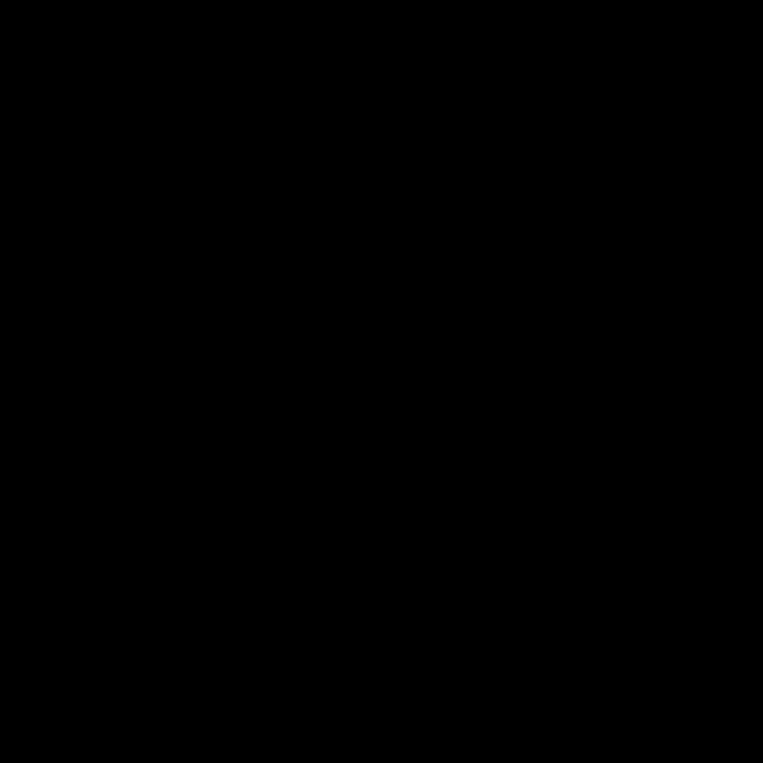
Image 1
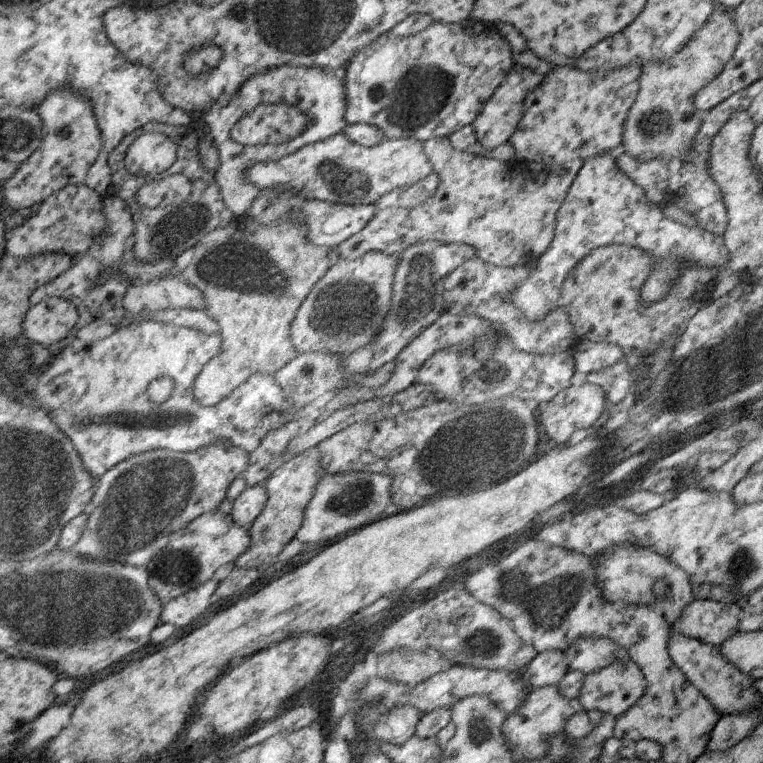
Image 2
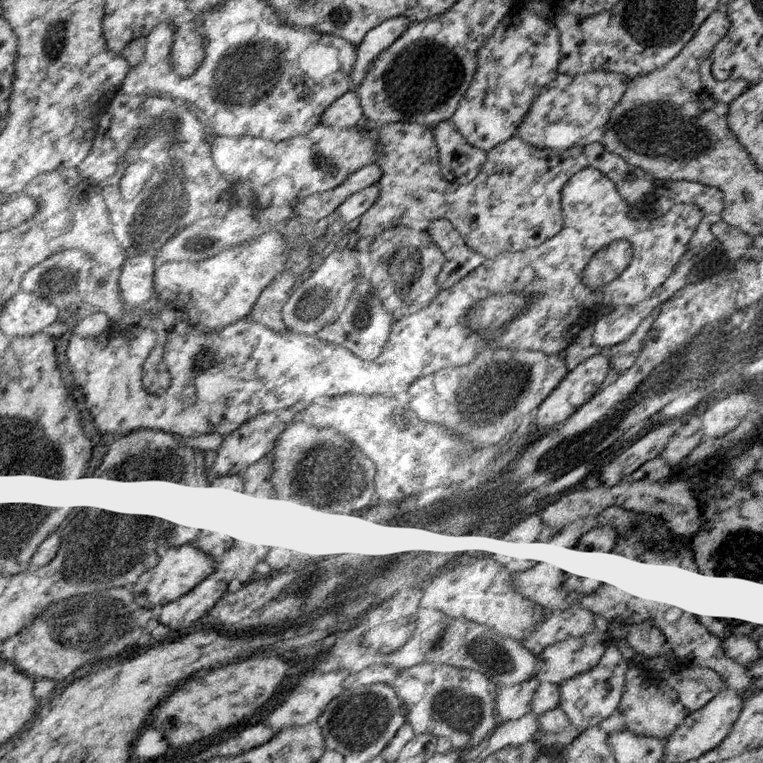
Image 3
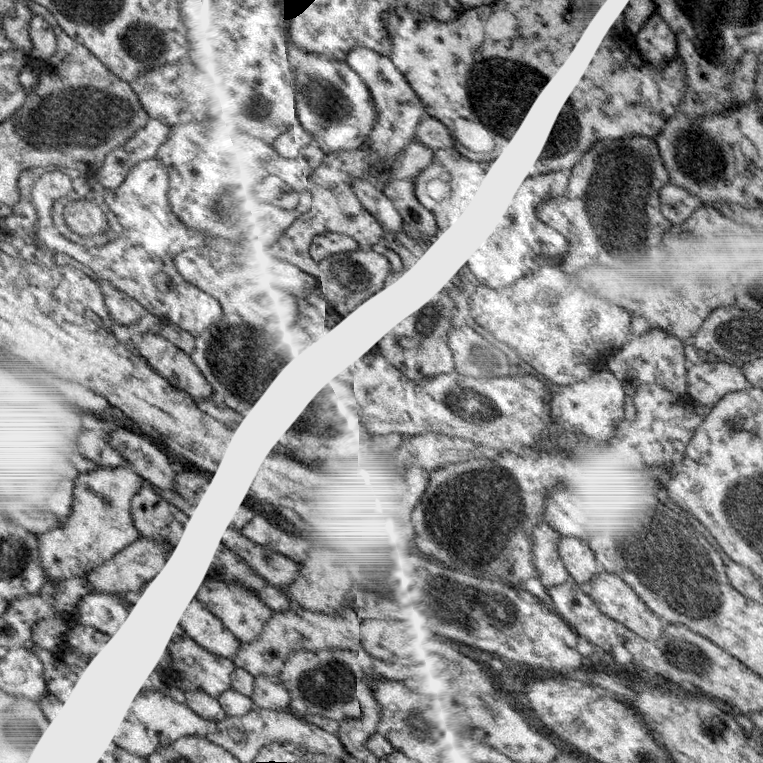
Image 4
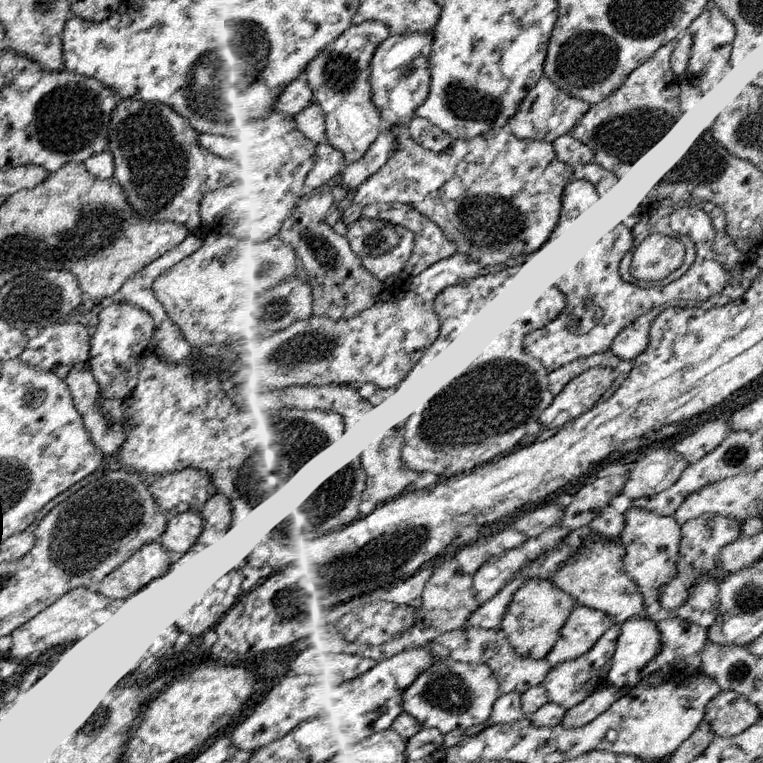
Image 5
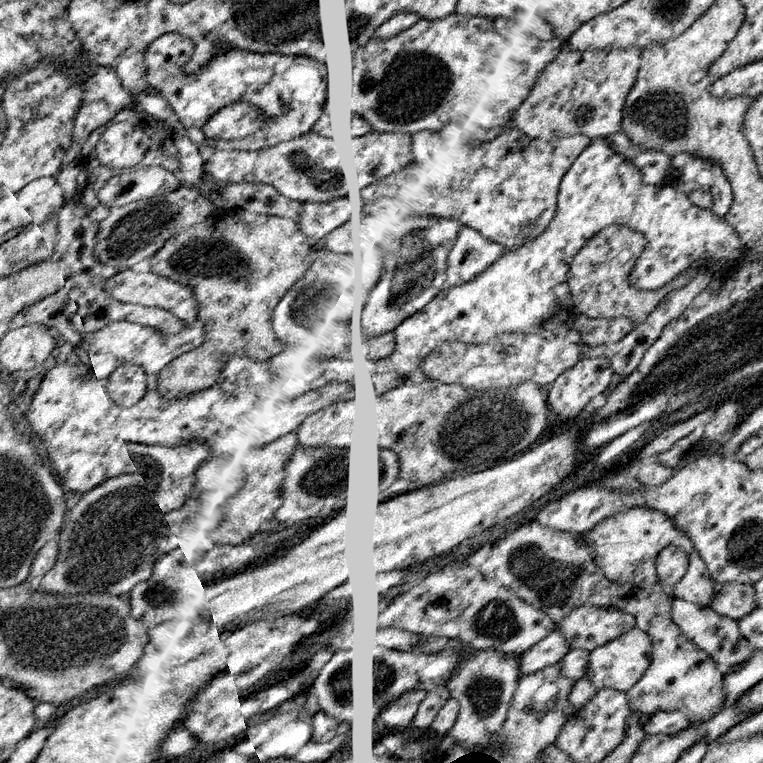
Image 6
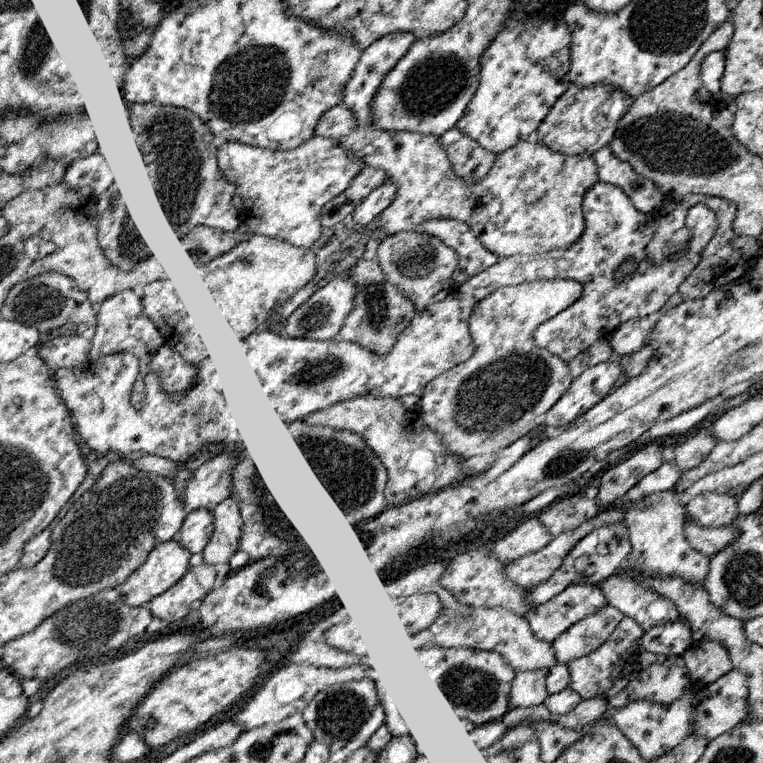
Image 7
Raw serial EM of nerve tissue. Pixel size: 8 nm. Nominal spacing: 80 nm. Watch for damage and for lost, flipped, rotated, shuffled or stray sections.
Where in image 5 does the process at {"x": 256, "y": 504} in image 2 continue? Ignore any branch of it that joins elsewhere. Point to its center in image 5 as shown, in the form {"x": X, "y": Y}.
{"x": 184, "y": 531}

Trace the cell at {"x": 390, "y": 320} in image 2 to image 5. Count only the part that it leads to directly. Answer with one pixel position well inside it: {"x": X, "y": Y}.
{"x": 383, "y": 247}

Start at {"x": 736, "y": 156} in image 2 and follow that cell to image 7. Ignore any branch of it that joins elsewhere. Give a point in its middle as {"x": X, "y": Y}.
{"x": 681, "y": 137}

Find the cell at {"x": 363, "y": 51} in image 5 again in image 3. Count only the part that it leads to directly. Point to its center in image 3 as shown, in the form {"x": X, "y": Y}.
{"x": 385, "y": 35}

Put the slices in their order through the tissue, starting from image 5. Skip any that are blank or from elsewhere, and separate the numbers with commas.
5, 4, 7, 3, 6, 2

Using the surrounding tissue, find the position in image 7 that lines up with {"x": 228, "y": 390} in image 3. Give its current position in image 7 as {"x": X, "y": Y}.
{"x": 210, "y": 418}

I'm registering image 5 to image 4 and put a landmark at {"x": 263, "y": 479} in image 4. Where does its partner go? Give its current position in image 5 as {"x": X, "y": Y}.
{"x": 517, "y": 488}

